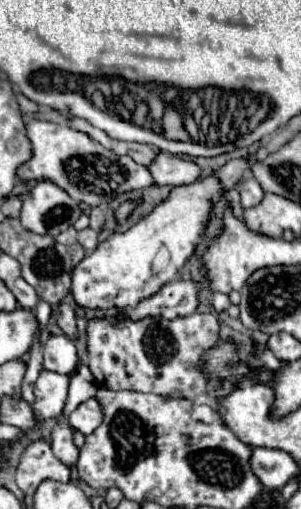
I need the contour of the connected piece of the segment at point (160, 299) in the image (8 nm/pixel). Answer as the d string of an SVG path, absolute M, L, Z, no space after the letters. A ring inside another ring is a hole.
M169 281L153 297L143 299L137 307L123 311L123 317L131 321L141 321L145 317L187 317L197 309L199 287L191 281Z

